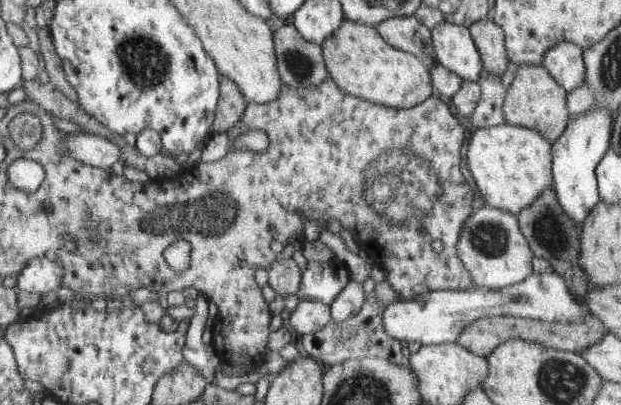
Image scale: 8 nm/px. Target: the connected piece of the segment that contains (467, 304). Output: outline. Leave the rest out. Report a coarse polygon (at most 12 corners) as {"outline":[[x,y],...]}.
{"outline":[[562,276],[437,290],[387,305],[385,334],[457,343],[487,316],[583,321]]}

